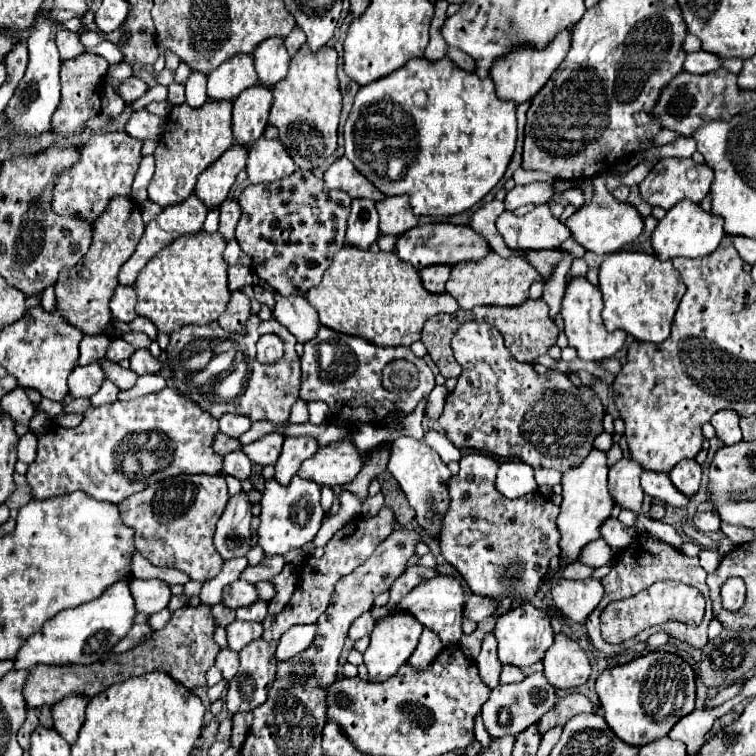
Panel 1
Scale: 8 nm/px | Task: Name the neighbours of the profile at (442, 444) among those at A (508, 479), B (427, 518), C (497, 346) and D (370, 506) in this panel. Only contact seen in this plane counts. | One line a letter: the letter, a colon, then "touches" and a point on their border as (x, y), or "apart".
A: apart
B: touches (434, 451)
C: touches (452, 442)
D: apart

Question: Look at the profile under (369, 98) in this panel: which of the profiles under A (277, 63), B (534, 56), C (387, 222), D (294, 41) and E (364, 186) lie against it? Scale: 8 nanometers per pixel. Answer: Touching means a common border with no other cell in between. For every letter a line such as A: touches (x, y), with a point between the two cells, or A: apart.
A: apart
B: touches (499, 95)
C: touches (409, 201)
D: apart
E: touches (364, 176)

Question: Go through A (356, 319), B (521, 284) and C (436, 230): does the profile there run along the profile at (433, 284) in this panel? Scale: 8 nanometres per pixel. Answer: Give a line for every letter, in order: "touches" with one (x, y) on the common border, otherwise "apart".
A: touches (425, 287)
B: touches (448, 278)
C: touches (436, 264)

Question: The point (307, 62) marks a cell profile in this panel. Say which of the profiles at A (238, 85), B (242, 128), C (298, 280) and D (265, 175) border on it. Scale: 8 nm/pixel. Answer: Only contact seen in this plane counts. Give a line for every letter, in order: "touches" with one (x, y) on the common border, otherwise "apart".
A: apart
B: touches (271, 105)
C: touches (305, 168)
D: touches (287, 152)

